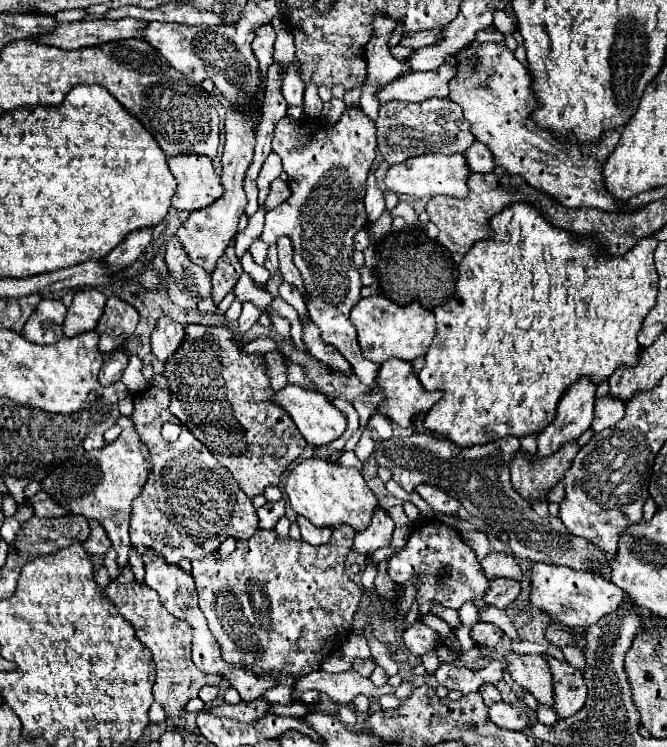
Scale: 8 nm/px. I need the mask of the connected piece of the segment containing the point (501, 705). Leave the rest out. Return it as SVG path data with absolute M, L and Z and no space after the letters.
M497 702L489 708L489 720L507 730L523 730L529 724L525 708L517 708L505 702Z

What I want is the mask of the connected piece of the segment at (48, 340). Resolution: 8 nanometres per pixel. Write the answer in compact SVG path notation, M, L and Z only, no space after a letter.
M43 298L23 328L23 338L33 344L49 346L63 338L63 320L67 306L61 300Z

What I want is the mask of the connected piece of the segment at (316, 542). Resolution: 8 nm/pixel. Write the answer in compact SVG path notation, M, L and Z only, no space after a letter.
M297 518L297 524L301 528L301 538L307 542L307 544L313 544L313 546L321 546L321 544L327 544L329 538L331 538L331 530L329 528L317 528L313 526L307 518Z

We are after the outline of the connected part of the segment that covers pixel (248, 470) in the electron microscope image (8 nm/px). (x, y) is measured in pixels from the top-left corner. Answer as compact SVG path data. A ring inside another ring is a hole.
M187 324L185 342L165 362L163 374L171 394L169 412L237 478L249 498L263 494L269 484L279 484L279 476L305 450L305 438L301 438L289 414L273 402L275 392L265 372L265 356L239 350L235 332L227 326ZM286 450L295 450L295 453L286 453Z

